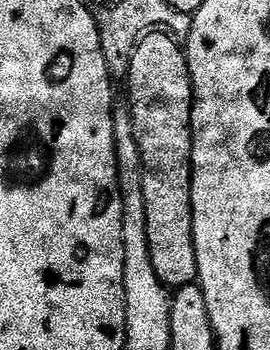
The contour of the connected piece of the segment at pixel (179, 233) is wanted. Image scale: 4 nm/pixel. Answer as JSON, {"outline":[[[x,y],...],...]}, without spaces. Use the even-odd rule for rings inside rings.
{"outline":[[[168,30],[147,32],[138,42],[138,46],[130,58],[130,66],[126,77],[129,104],[127,107],[130,109],[130,115],[134,122],[134,134],[138,142],[138,150],[142,154],[142,166],[144,167],[142,198],[146,198],[146,242],[150,242],[150,262],[154,262],[154,274],[158,274],[158,278],[166,286],[194,284],[198,280],[198,254],[194,250],[194,214],[192,213],[192,79],[190,78],[188,53],[182,47],[181,41],[179,44],[175,39],[179,40]]]}

